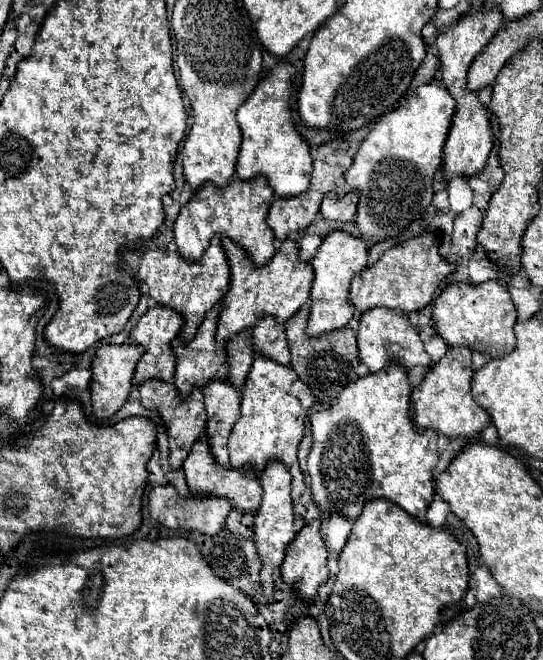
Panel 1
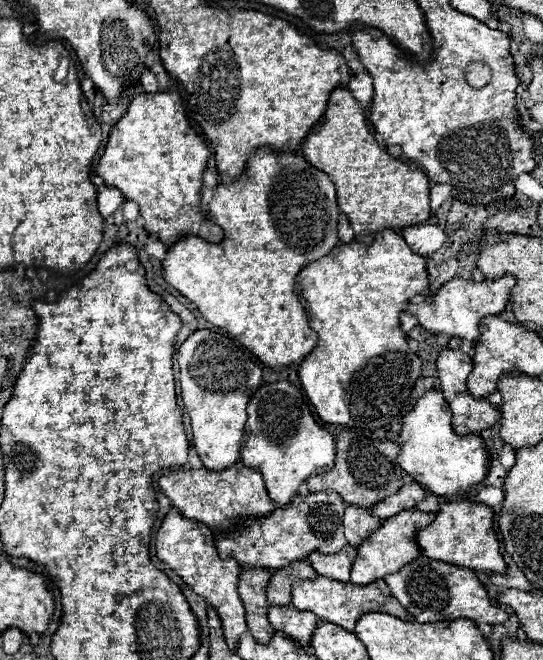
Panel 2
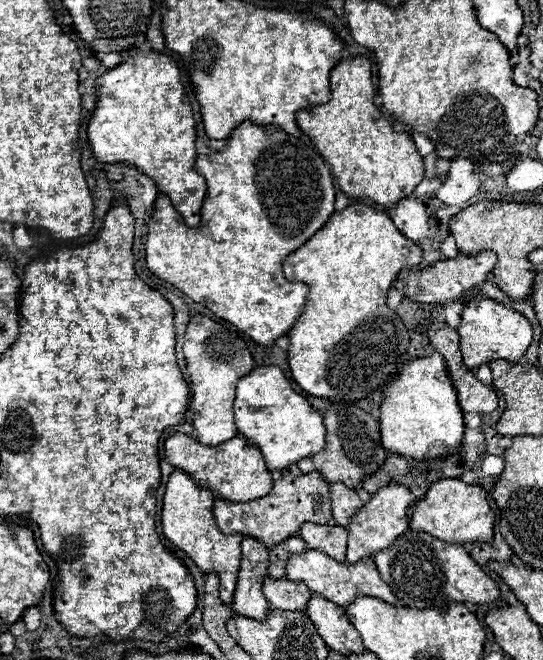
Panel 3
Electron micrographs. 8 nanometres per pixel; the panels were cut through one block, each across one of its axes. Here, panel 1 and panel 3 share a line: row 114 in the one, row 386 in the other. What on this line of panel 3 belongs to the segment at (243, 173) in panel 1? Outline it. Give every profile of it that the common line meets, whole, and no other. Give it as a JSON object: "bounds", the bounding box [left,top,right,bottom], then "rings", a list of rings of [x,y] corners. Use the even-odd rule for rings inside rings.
{"bounds":[234,366,324,470],"rings":[[[258,366],[238,382],[234,414],[238,432],[260,448],[268,470],[286,470],[300,458],[324,448],[322,416],[304,396],[292,390],[292,384],[276,366]]]}

